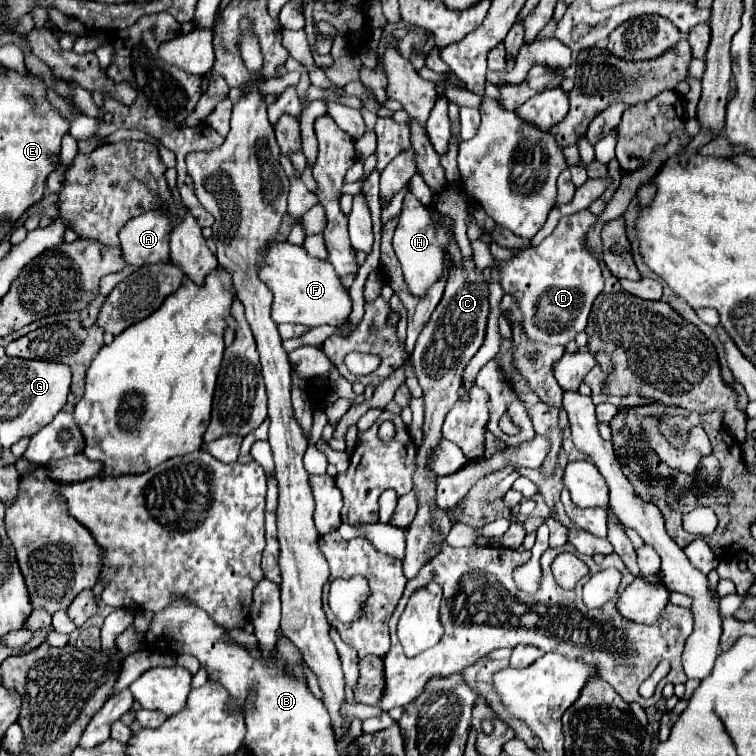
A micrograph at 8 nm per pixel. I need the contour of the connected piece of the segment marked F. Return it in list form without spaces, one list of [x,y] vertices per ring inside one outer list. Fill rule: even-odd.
[[[275,242],[265,250],[263,260],[257,268],[259,268],[259,280],[273,292],[271,318],[277,324],[291,322],[303,326],[321,326],[321,324],[339,326],[351,314],[349,292],[343,288],[339,276],[333,270],[333,264],[311,258],[303,246],[293,246],[289,242]]]

